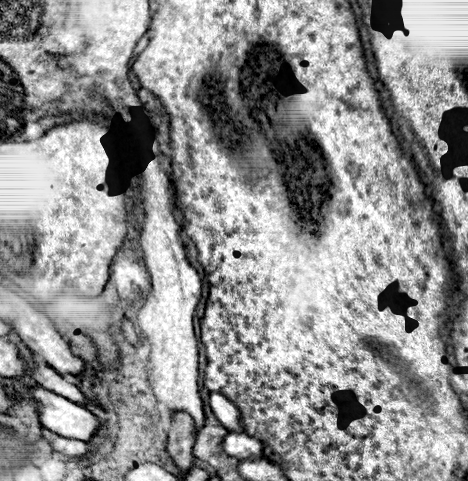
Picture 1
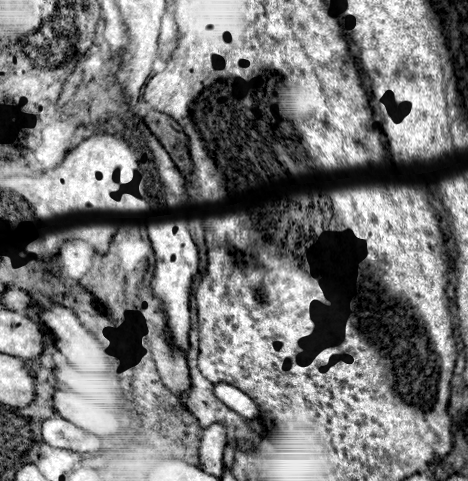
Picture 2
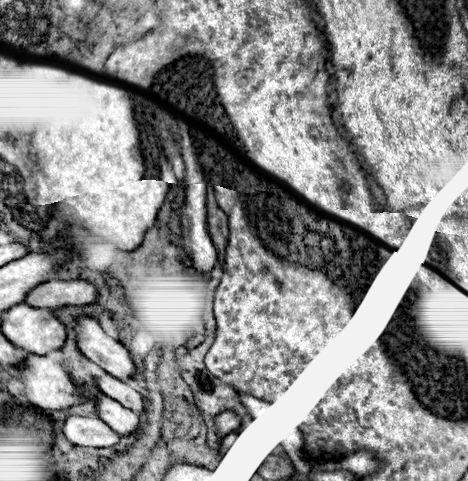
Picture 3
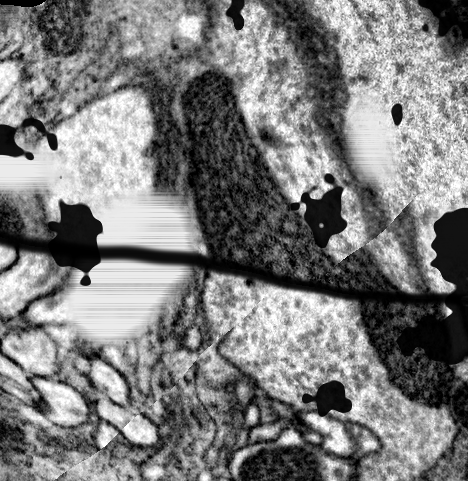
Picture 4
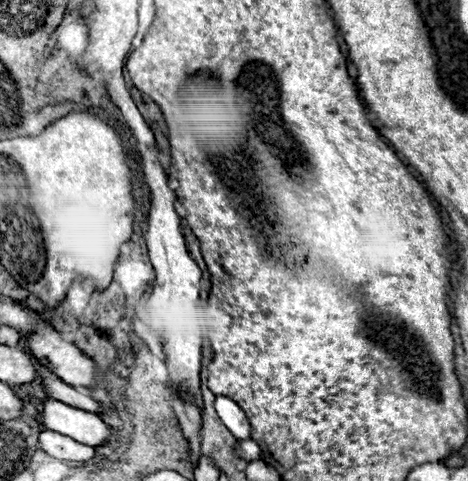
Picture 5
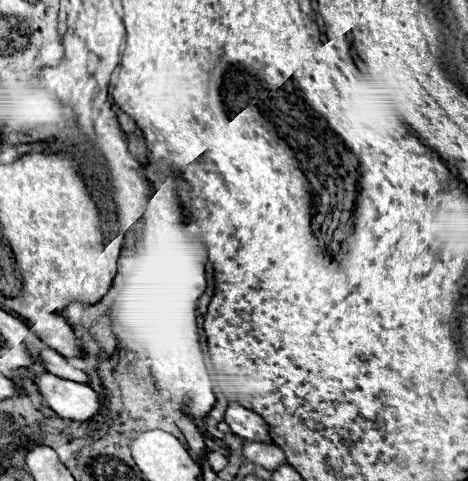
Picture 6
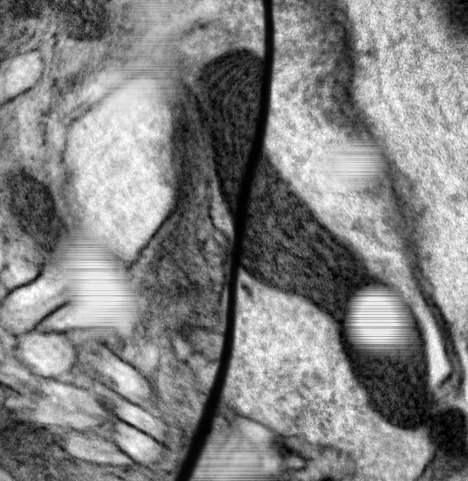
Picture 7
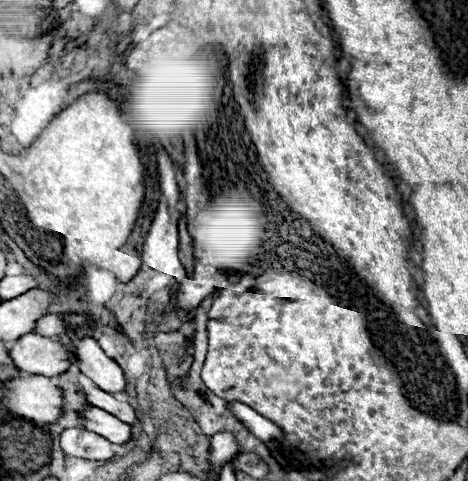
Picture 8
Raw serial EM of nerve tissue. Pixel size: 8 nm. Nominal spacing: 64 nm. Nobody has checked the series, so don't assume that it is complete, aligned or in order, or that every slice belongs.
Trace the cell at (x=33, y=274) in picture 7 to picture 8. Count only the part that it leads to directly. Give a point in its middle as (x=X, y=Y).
(x=11, y=287)

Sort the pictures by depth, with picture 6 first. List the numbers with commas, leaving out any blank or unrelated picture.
6, 1, 5, 2, 8, 3, 7, 4

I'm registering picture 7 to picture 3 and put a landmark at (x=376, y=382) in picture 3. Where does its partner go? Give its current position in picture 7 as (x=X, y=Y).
(x=339, y=386)

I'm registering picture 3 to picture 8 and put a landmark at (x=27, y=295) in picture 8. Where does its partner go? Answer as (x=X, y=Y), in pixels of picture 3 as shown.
(x=9, y=268)

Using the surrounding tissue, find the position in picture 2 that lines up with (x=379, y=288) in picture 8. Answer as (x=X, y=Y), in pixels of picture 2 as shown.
(x=401, y=278)

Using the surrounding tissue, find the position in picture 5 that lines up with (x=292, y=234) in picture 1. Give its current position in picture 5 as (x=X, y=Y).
(x=293, y=231)

